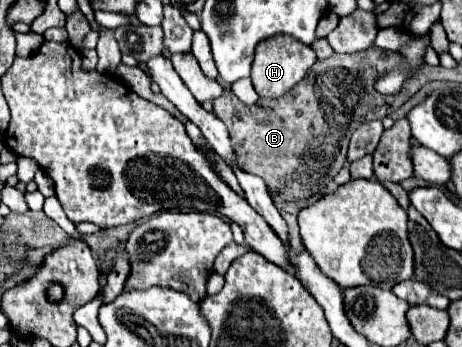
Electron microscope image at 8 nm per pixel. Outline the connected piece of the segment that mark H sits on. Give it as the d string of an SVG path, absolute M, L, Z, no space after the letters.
M278 34L276 38L268 38L260 42L260 46L256 46L256 56L252 62L250 78L258 96L280 98L308 74L314 62L316 62L316 54L310 46L296 42L296 38L288 38L286 34Z

